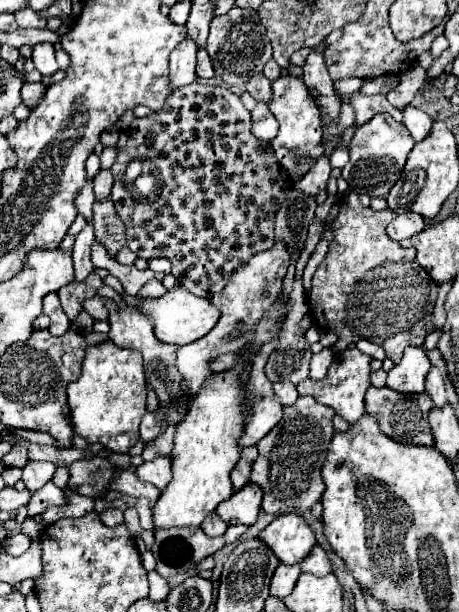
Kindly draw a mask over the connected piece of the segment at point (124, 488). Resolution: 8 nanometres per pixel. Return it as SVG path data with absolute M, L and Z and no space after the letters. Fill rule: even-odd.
M121 470L119 476L111 482L111 488L113 490L119 490L127 496L135 496L135 498L147 498L151 502L151 506L159 500L161 496L161 490L147 484L147 482L141 482L133 470Z

